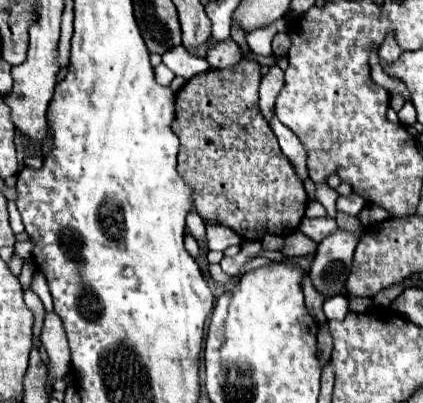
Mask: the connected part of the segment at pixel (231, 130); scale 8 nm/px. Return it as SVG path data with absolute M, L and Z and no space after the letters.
M242 59L228 69L210 69L200 73L186 81L186 85L176 93L176 119L172 121L172 131L180 139L176 169L184 183L192 187L192 199L198 215L204 221L214 221L236 231L244 241L260 241L266 233L294 233L304 217L308 203L300 177L296 175L290 159L286 159L286 155L280 151L276 135L260 113L260 77L260 65L248 59Z

